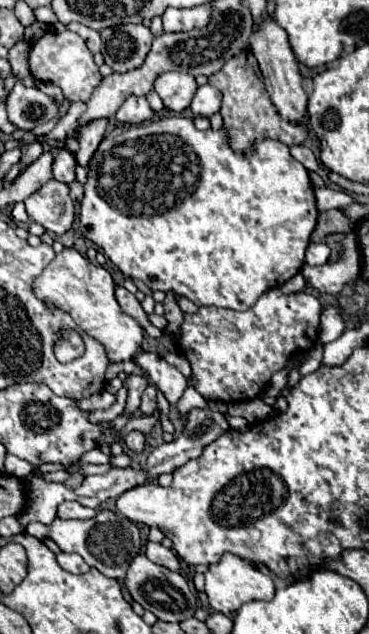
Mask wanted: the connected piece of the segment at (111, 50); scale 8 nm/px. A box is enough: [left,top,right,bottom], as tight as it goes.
[100,25,154,73]

